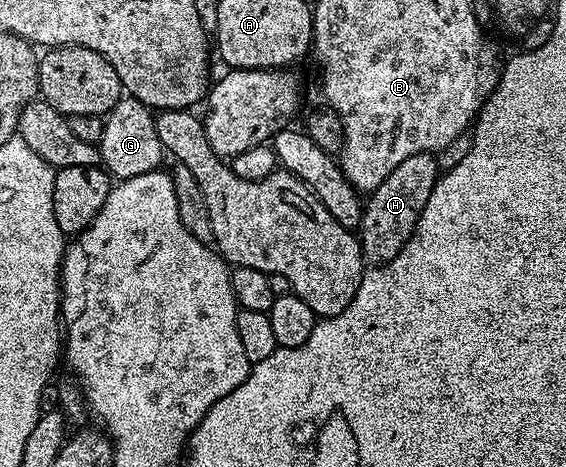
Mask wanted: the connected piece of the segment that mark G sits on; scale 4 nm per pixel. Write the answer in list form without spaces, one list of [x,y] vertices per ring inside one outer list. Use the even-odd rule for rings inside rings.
[[[122,96],[103,118],[103,136],[100,143],[101,163],[114,179],[143,176],[162,169],[161,157],[166,157],[165,145],[159,140],[154,111],[137,98]]]

